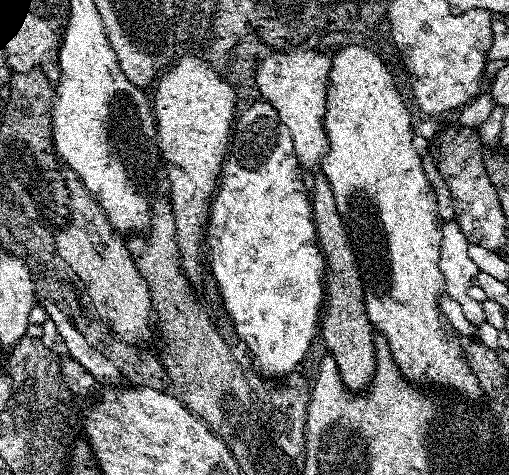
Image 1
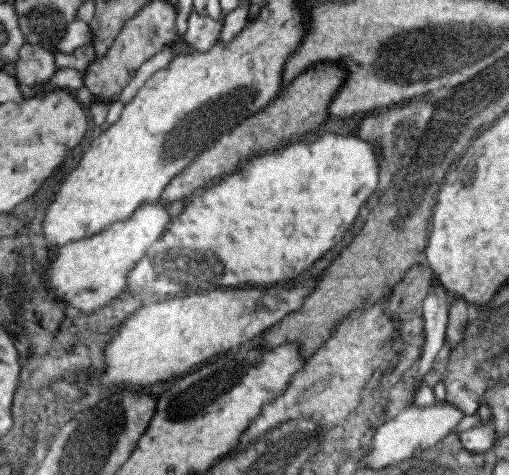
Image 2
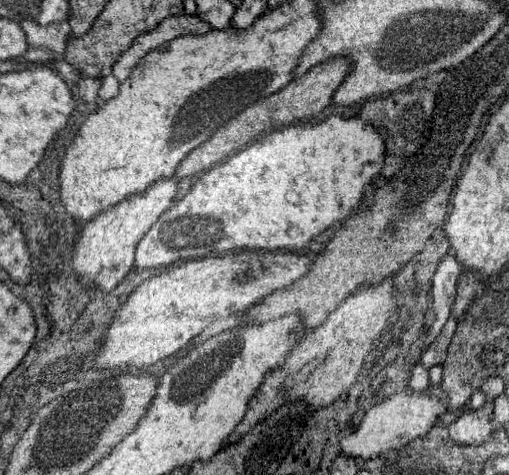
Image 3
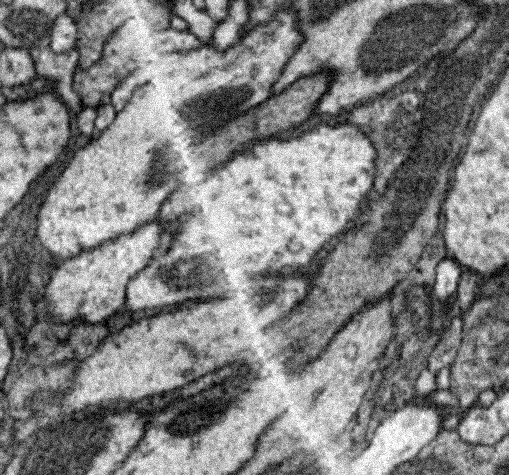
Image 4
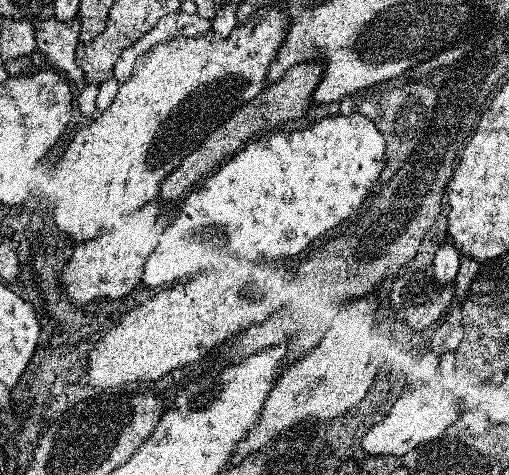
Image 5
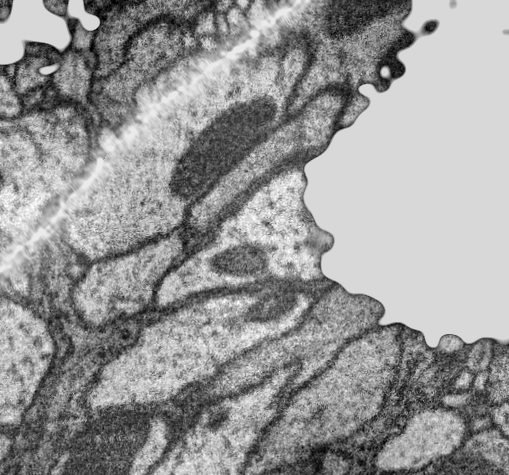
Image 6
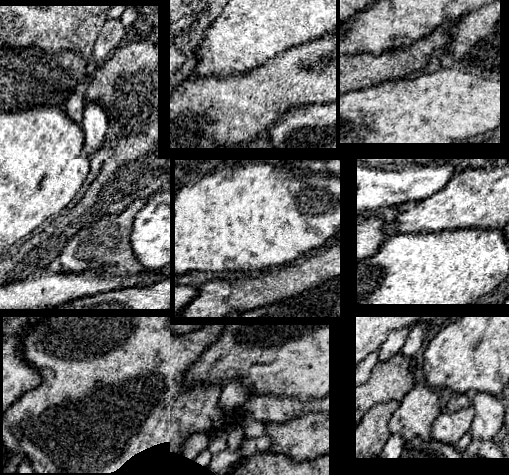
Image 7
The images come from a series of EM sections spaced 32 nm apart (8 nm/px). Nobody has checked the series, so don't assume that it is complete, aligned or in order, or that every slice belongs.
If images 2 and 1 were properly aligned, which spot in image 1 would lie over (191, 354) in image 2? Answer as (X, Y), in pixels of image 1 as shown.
(169, 117)

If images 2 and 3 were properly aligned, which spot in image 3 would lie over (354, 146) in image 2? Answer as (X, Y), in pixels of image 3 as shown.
(356, 127)

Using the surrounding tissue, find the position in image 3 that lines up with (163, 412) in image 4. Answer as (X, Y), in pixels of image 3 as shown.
(164, 379)

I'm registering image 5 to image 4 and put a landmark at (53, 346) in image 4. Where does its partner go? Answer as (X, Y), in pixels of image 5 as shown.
(81, 320)

